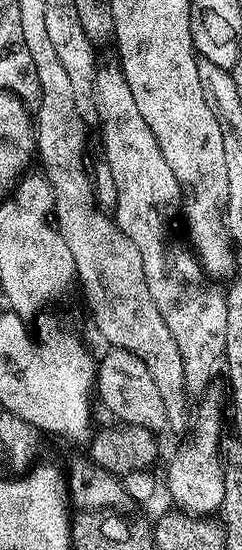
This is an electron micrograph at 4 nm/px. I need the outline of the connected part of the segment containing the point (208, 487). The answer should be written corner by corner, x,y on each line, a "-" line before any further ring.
208,405
196,417
188,442
168,465
168,493
188,515
212,515
224,504
224,470
216,456
220,453
220,409

